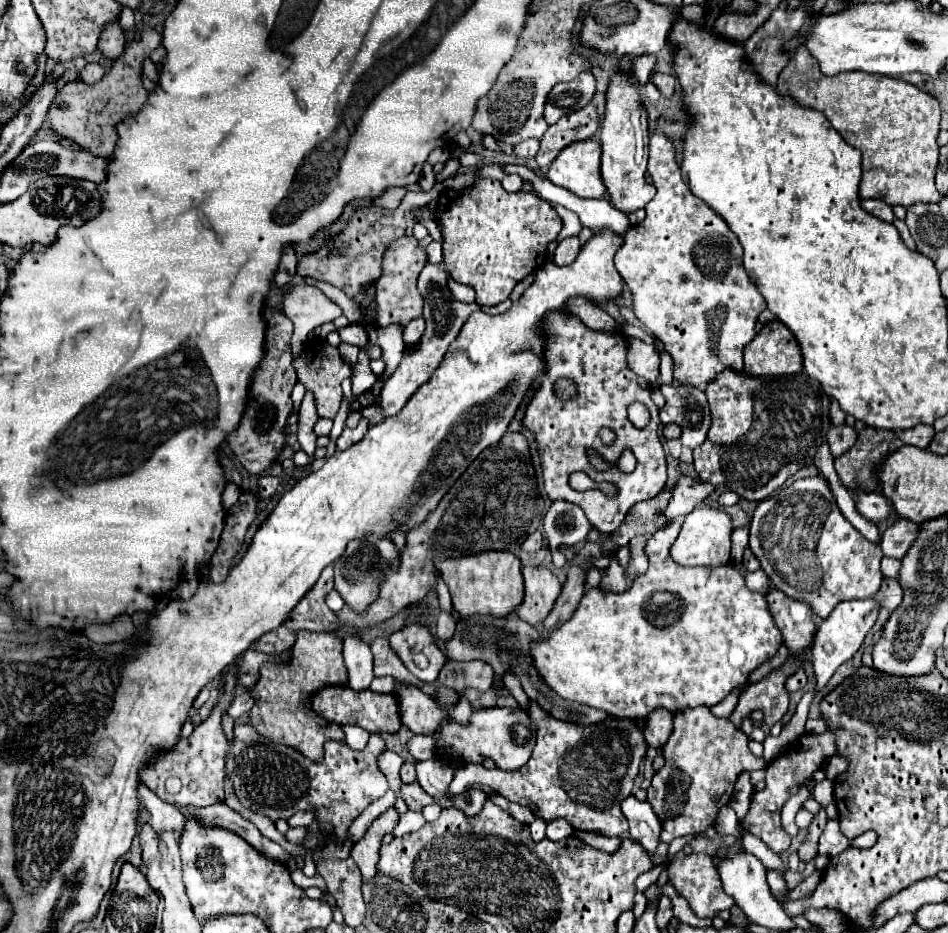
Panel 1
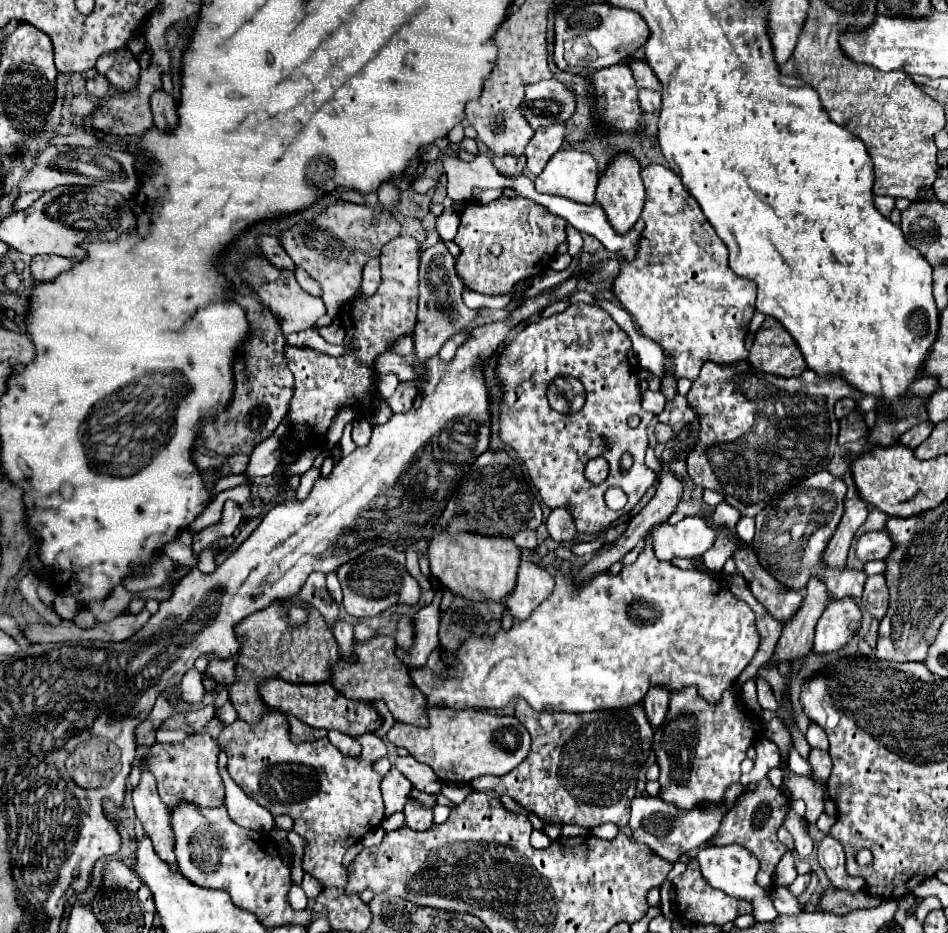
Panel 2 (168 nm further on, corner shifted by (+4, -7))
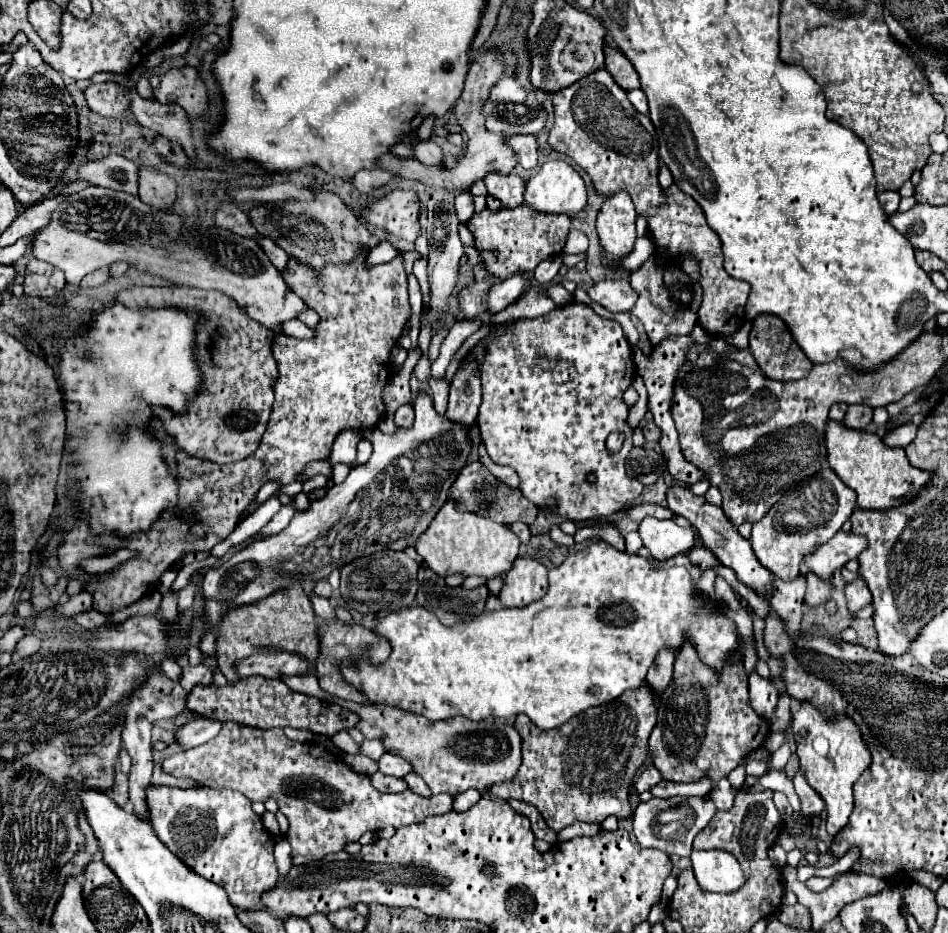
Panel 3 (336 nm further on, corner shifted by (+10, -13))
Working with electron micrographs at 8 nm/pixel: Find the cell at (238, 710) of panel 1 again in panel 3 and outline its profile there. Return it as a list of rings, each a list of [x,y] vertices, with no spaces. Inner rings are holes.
[[[196,718],[184,726],[178,728],[176,732],[176,738],[178,742],[182,744],[182,748],[194,748],[194,746],[200,746],[208,740],[212,740],[222,728],[222,722],[218,720],[210,720],[210,718]]]

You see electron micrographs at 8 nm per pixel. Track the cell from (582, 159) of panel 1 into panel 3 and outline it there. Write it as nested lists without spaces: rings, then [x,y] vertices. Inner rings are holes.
[[[550,160],[528,180],[524,200],[540,212],[574,216],[586,208],[586,184],[564,160]]]

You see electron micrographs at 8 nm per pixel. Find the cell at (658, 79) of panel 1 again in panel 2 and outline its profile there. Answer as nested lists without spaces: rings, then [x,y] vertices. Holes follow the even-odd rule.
[[[630,58],[630,60],[626,60],[626,62],[628,62],[628,66],[632,66],[632,74],[634,74],[634,80],[636,80],[636,86],[638,86],[638,88],[660,90],[660,82],[656,80],[652,68],[648,68],[646,62],[636,60],[636,58]]]

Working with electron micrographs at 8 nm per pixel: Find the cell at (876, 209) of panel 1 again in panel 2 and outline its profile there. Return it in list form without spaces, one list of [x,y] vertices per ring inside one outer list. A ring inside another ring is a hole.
[[[876,196],[874,198],[874,202],[876,202],[876,208],[880,210],[880,214],[884,214],[884,216],[890,216],[890,212],[892,212],[892,208],[894,208],[894,198],[892,196]]]

